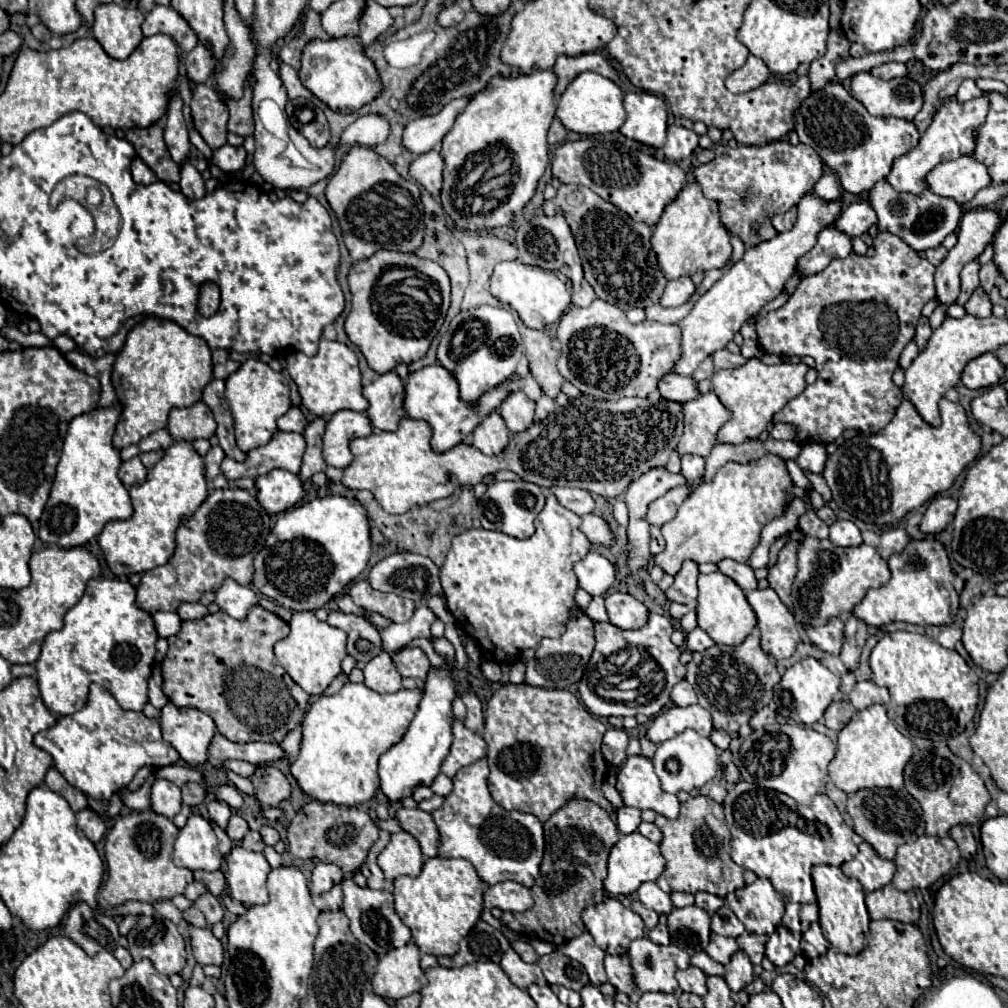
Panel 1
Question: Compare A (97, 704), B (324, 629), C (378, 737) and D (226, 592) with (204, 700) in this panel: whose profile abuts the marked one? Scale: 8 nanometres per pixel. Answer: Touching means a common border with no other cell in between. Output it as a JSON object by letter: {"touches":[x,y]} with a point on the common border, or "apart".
{"A":"apart","B":{"touches":[283,667]},"C":{"touches":[305,714]},"D":{"touches":[235,617]}}

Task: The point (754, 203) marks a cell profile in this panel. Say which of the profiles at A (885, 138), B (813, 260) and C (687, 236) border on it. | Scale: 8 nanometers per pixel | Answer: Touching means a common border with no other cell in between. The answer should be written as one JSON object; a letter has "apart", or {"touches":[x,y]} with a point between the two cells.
{"A":{"touches":[813,149]},"B":"apart","C":{"touches":[717,207]}}

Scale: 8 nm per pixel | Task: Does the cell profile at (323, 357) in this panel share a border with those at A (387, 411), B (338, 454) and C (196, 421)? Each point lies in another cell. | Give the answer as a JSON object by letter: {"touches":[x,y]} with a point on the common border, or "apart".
{"A":{"touches":[365,399]},"B":{"touches":[349,409]},"C":"apart"}

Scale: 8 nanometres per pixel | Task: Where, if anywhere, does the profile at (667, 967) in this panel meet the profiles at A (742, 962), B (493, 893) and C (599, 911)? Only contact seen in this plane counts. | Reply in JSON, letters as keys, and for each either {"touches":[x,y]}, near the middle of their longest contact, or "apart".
{"A":"apart","B":"apart","C":{"touches":[632,941]}}

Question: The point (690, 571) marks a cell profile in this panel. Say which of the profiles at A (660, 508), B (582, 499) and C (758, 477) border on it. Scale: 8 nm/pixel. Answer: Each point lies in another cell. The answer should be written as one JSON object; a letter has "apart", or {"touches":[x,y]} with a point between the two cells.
{"A":"apart","B":"apart","C":{"touches":[683,562]}}

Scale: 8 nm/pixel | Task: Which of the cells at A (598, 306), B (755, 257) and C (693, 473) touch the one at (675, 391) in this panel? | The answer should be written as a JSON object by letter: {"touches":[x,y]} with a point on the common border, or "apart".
{"A":{"touches":[657,383]},"B":{"touches":[681,374]},"C":"apart"}

